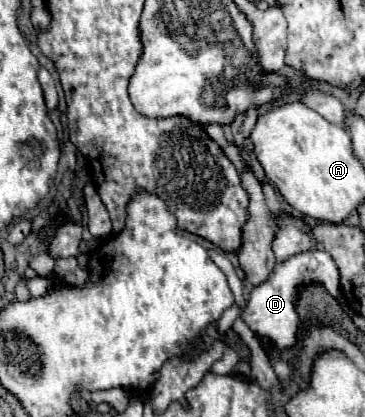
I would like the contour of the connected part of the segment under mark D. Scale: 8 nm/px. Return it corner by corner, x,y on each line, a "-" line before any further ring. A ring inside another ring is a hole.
311,250
311,252
301,252
297,256
291,256
289,260
277,264
273,276
255,286
251,290
251,296
247,300
245,310
241,312
241,320
263,340
273,344
277,350
285,350
285,348
293,348
297,344
299,338
299,330
301,330
301,320
297,314
297,300
299,300
299,290
307,284
321,284
325,286
325,290
339,298
339,270
333,262
333,258
323,252
323,250

